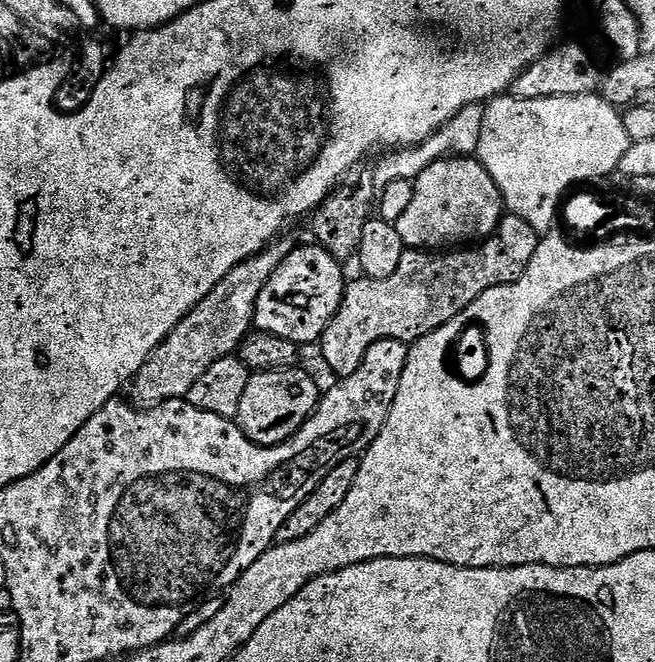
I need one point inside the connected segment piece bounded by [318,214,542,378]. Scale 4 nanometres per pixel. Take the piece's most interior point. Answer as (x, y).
(430, 286)

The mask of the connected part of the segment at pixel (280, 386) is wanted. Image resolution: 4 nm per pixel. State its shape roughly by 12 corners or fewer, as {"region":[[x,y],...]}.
{"region":[[297,366],[252,373],[235,419],[263,448],[312,417],[322,388]]}

